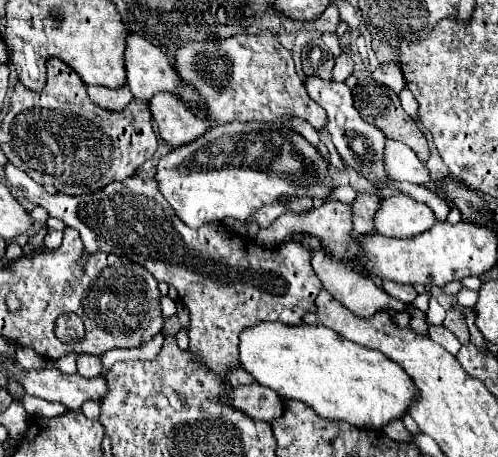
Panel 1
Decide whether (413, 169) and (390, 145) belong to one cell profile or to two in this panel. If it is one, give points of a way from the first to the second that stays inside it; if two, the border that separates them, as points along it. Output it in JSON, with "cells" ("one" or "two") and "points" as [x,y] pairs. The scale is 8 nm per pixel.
{"cells":"one","points":[[404,158]]}

